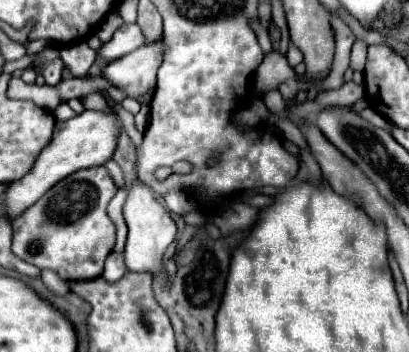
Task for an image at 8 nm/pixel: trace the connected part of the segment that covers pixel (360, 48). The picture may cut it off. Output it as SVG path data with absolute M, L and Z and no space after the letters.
M362 39L354 41L352 45L352 55L350 55L350 67L354 71L364 71L364 65L366 65L366 43Z

